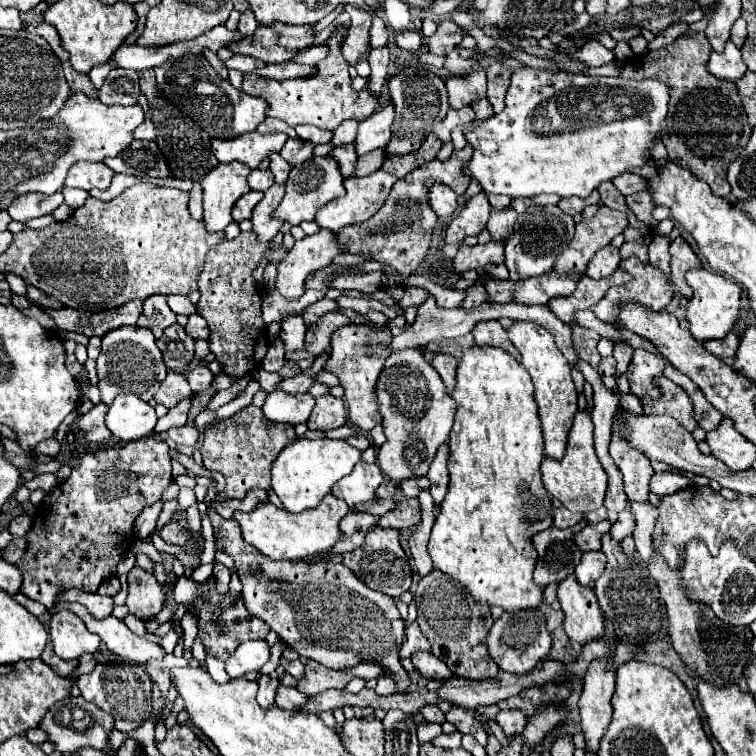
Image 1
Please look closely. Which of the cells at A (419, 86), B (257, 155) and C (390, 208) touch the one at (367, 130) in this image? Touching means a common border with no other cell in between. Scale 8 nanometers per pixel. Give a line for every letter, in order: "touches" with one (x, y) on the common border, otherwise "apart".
A: touches (392, 122)
B: apart
C: apart

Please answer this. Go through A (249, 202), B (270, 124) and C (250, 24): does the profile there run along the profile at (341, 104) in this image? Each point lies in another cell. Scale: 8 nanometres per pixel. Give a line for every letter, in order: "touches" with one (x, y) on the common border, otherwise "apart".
A: apart
B: touches (281, 120)
C: apart

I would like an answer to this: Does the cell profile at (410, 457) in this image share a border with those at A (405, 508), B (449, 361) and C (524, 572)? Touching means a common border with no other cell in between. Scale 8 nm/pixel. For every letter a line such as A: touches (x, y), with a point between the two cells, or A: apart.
A: apart
B: touches (440, 377)
C: touches (454, 416)

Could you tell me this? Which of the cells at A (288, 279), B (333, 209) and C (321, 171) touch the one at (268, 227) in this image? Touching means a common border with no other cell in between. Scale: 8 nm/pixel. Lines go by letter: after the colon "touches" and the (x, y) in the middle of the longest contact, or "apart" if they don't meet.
A: apart
B: apart
C: touches (278, 204)

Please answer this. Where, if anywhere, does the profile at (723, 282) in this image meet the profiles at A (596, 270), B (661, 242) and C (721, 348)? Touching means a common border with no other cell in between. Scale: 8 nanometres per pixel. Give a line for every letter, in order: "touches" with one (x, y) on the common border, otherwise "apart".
A: apart
B: apart
C: touches (717, 338)

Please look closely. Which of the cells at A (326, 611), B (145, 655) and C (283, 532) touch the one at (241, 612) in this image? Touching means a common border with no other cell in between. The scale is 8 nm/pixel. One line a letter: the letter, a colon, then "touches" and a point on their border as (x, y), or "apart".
A: touches (253, 615)
B: apart
C: apart

